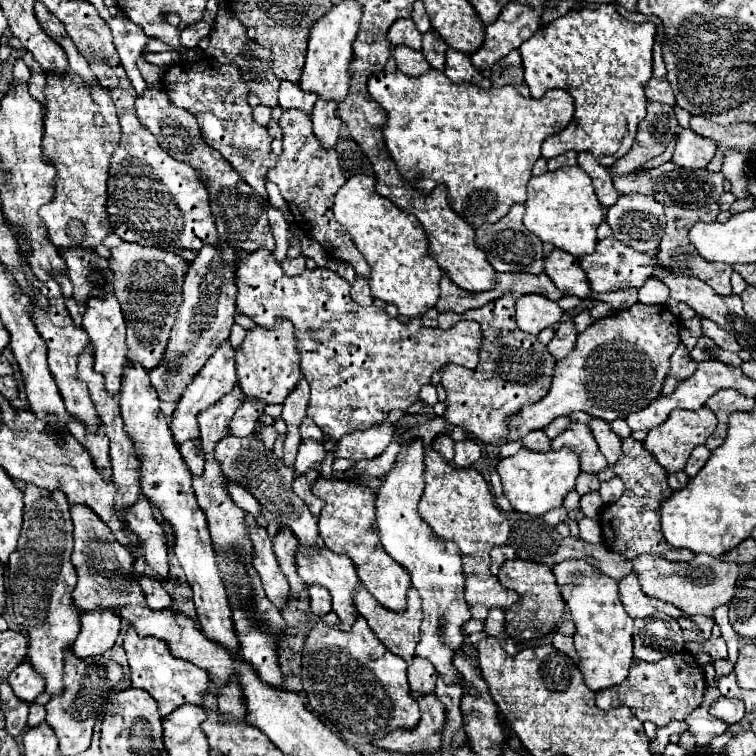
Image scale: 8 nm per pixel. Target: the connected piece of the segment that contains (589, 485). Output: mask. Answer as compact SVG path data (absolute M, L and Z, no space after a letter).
M580 472L580 476L576 478L576 492L582 496L582 494L588 494L592 490L598 490L600 488L600 482L596 478L596 474L588 474L588 472Z

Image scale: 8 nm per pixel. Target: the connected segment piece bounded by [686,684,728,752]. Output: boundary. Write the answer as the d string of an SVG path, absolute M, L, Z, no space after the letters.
M716 684L708 686L708 688L706 688L706 694L704 694L704 702L686 718L688 732L694 734L694 738L696 738L696 750L702 750L702 752L704 752L704 748L708 746L708 742L710 742L716 734L722 734L722 732L728 728L726 722L710 716L710 712L708 712L710 704L712 704L718 696L720 696L720 692L716 690Z

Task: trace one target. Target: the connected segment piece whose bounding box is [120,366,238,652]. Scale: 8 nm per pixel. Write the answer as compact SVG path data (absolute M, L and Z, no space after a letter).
M126 366L122 378L122 394L120 394L120 410L124 418L124 430L134 442L134 450L140 462L138 478L142 494L154 504L164 520L172 526L174 532L174 554L180 560L186 578L194 592L194 606L198 612L198 624L202 634L226 648L228 652L238 652L238 640L232 624L232 610L228 604L228 594L224 582L220 578L216 554L212 548L212 540L208 534L208 524L204 512L198 508L196 494L192 488L192 474L182 460L178 444L172 438L168 428L168 418L160 410L160 400L150 384L148 372L144 368Z

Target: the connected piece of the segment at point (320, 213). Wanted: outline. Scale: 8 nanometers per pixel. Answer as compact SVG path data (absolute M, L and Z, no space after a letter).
M290 108L282 112L280 118L280 128L282 128L282 142L284 142L284 152L278 156L276 166L268 172L268 180L278 184L280 194L284 196L290 212L294 214L296 226L312 240L320 242L322 248L326 250L328 256L336 260L344 260L354 266L356 274L368 278L370 276L370 266L364 260L364 256L358 252L358 248L352 244L350 234L334 220L332 214L332 204L338 188L346 182L346 176L340 168L340 160L334 148L326 150L318 142L318 138L312 132L312 116Z

